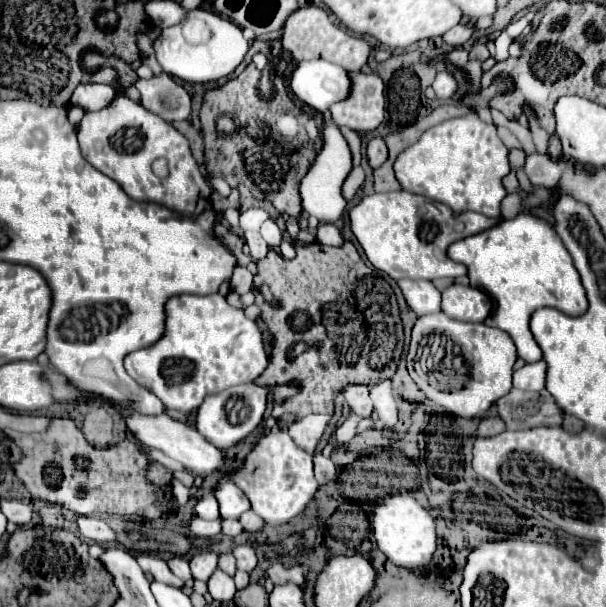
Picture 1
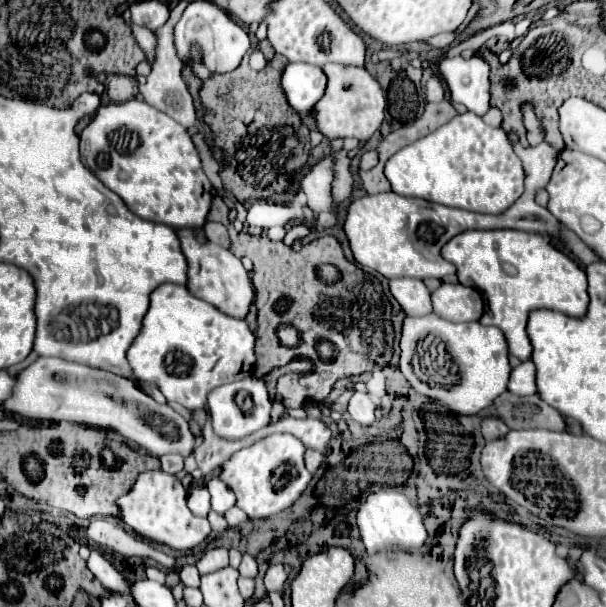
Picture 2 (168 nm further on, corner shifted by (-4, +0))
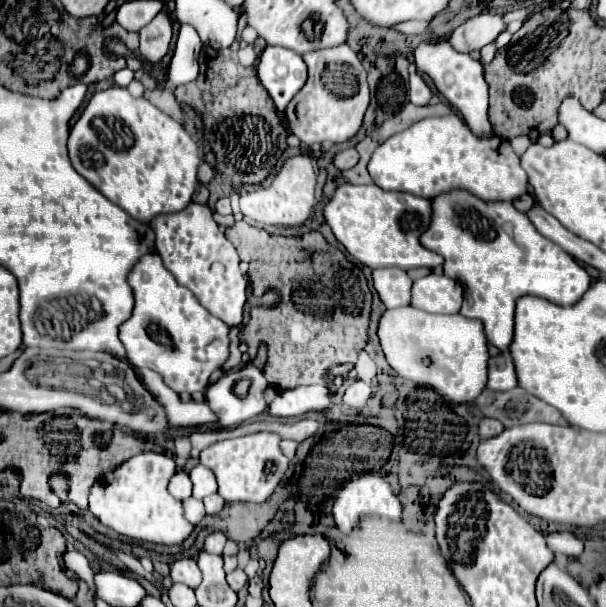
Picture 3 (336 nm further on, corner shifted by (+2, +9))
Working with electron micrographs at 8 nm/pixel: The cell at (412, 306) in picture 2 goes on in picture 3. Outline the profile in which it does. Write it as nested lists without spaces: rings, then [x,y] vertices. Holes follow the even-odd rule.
[[[401,268],[373,270],[373,286],[385,308],[403,308],[411,300],[413,280]]]

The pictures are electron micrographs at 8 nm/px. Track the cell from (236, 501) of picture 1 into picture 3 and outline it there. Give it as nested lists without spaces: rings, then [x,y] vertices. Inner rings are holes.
[[[197,464],[191,472],[189,472],[189,478],[193,482],[193,498],[205,498],[209,494],[215,494],[217,492],[217,482],[215,482],[215,474]]]

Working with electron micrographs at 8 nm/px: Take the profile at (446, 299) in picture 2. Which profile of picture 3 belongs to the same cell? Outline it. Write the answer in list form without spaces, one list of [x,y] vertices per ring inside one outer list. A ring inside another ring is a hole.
[[[429,274],[413,282],[411,288],[413,308],[433,314],[455,314],[459,312],[461,302],[463,302],[463,288],[459,286],[459,282],[447,276]]]

